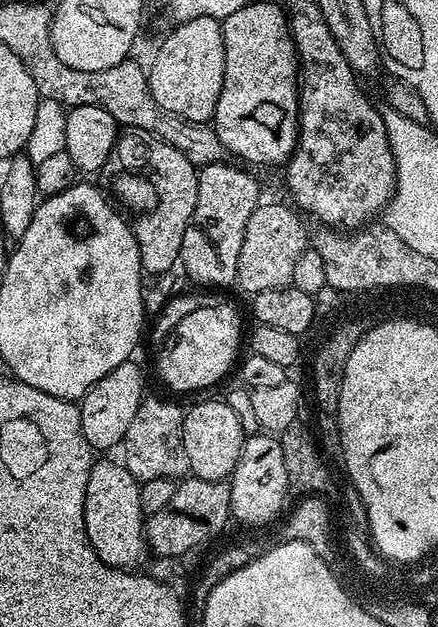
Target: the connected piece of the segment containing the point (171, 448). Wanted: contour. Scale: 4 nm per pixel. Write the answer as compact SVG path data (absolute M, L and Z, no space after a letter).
M144 399L143 405L133 414L129 430L125 430L121 445L121 462L133 474L133 478L146 482L153 478L180 481L190 473L189 458L183 441L184 409L167 400Z

